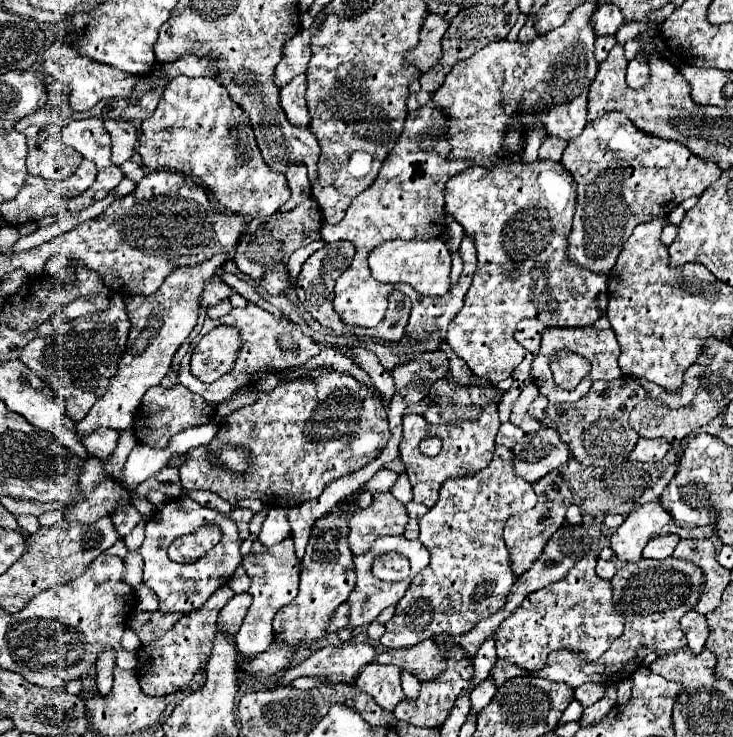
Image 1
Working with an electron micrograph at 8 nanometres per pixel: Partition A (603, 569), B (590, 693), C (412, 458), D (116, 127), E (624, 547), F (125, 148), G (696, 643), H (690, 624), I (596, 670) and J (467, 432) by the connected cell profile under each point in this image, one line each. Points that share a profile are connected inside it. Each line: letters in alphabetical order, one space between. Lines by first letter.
A
B
C J
D F
E
G H
I

